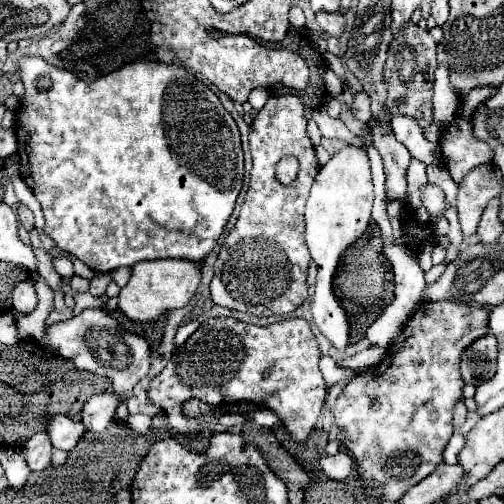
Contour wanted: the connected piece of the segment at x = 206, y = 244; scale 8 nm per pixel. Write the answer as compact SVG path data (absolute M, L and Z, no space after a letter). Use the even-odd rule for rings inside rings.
M24 57L20 59L20 75L26 87L22 109L18 115L18 125L16 125L20 175L42 205L46 217L44 233L60 249L76 255L82 263L86 263L92 271L98 273L108 273L118 267L132 267L140 261L156 261L156 259L190 259L202 263L218 243L218 237L222 235L224 225L232 215L236 197L242 189L242 177L244 177L244 153L242 153L240 133L234 119L222 107L218 97L186 69L180 69L178 65L156 63L156 61L134 61L92 83L82 83L66 69L58 69L38 57ZM42 77L52 79L50 89L38 89L38 81Z

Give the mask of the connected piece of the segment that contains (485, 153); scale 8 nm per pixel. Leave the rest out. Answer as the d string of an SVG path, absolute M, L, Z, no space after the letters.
M456 119L442 133L440 147L442 147L442 163L446 165L456 183L460 183L462 177L472 167L488 163L494 157L492 149L472 135L470 125L456 123Z

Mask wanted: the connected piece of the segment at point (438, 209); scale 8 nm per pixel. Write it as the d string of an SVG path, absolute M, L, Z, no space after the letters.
M426 185L424 191L422 191L422 201L424 201L424 207L428 209L428 213L430 213L432 219L444 217L446 197L444 197L444 193L442 193L440 187L436 187L436 185Z

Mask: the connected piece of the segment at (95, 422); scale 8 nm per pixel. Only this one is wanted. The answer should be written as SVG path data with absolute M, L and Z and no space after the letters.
M102 393L102 395L90 397L82 409L84 429L94 435L100 435L112 423L118 403L120 399L114 393Z

